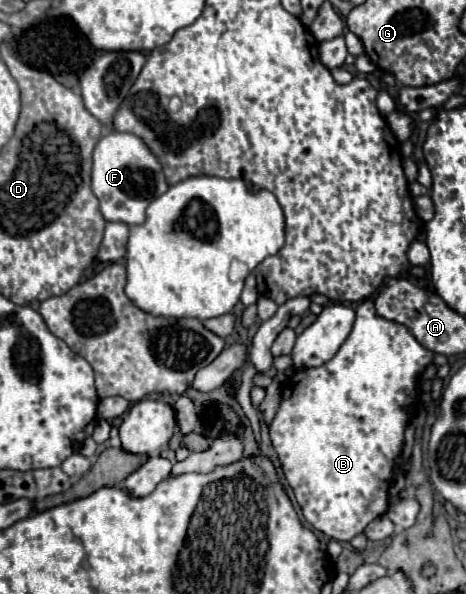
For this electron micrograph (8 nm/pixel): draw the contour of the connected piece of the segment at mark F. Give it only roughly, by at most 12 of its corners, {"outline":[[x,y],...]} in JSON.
{"outline":[[141,137],[93,151],[93,193],[107,221],[141,225],[167,189]]}

